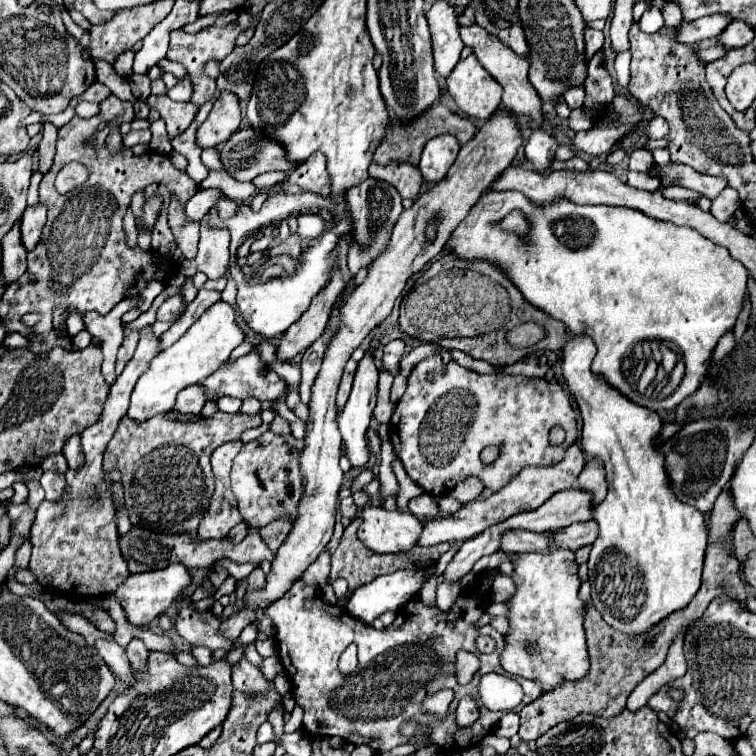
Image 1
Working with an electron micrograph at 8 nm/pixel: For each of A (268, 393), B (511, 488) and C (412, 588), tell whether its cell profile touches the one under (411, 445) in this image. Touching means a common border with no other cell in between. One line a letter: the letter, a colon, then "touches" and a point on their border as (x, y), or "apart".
A: apart
B: touches (536, 465)
C: apart

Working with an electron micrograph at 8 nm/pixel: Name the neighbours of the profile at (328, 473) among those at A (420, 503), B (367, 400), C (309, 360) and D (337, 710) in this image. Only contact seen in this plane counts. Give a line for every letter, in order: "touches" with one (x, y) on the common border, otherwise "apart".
A: apart
B: touches (339, 432)
C: touches (325, 350)
D: touches (279, 598)

